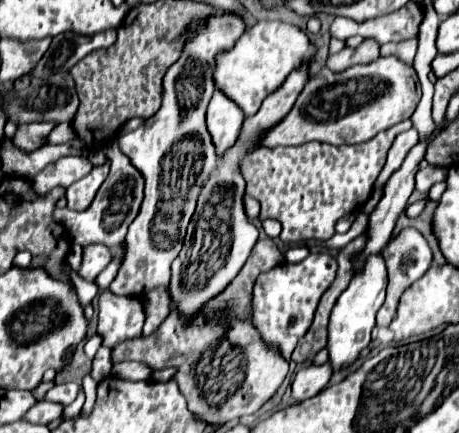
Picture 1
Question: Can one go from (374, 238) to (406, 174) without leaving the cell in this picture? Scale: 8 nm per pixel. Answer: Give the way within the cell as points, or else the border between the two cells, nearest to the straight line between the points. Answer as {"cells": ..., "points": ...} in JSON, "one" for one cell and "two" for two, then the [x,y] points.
{"cells":"one","points":[[379,233],[397,201]]}

